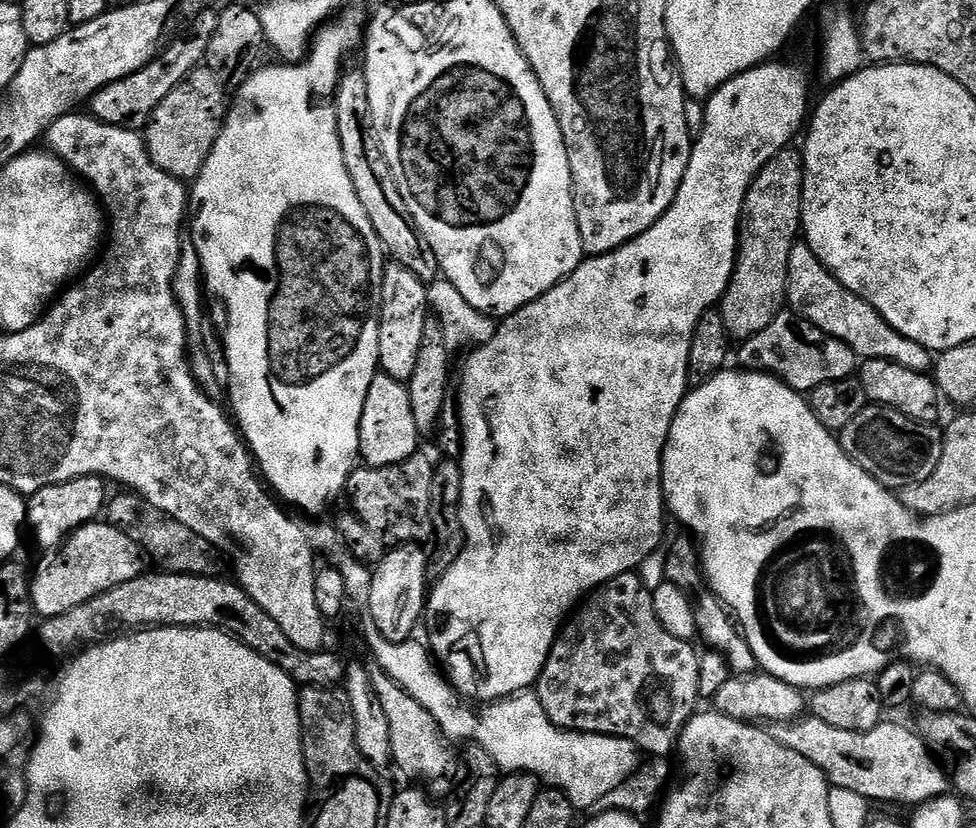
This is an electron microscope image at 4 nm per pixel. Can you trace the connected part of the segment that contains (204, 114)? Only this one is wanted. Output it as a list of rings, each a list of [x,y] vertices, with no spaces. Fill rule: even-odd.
[[[198,67],[166,94],[162,106],[148,119],[148,126],[142,132],[144,147],[152,161],[176,180],[195,181],[202,166],[206,166],[206,158],[210,158],[214,142],[224,129],[224,118],[230,107],[230,96],[224,92],[227,92],[225,85],[210,69]]]

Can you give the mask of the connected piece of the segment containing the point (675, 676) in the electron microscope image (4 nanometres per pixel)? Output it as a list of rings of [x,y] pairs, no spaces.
[[[635,571],[624,572],[621,576],[615,576],[613,580],[606,581],[583,601],[582,606],[571,613],[570,619],[561,627],[560,635],[556,637],[554,646],[546,658],[542,674],[534,685],[534,691],[542,702],[542,710],[546,710],[550,722],[554,722],[559,728],[565,728],[568,732],[589,732],[614,738],[626,738],[638,745],[641,753],[668,756],[671,752],[673,755],[677,751],[682,730],[687,726],[688,719],[696,715],[698,711],[696,703],[701,703],[702,700],[698,690],[698,652],[697,649],[692,649],[693,645],[689,641],[674,638],[674,634],[667,632],[662,622],[658,622],[652,601],[652,588],[644,585],[636,575]]]

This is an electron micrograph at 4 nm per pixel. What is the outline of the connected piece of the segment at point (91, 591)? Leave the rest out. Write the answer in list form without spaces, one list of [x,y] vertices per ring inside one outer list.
[[[107,522],[84,524],[64,543],[43,555],[28,580],[28,600],[33,613],[40,618],[66,614],[66,610],[122,582],[130,582],[142,568],[137,549],[126,533]]]

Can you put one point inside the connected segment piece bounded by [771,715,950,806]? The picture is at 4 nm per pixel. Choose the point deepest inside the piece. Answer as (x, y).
(892, 763)

